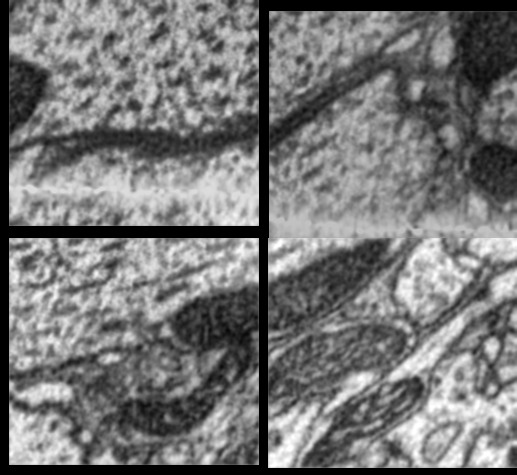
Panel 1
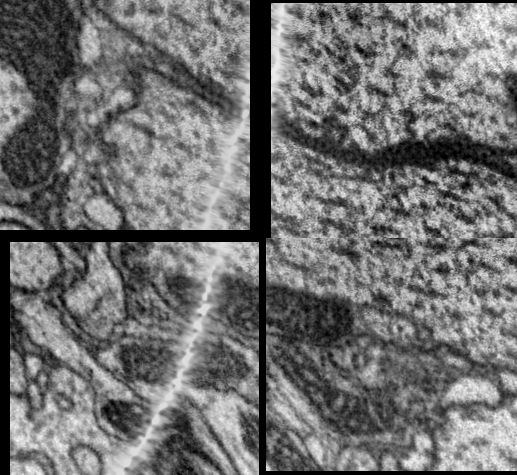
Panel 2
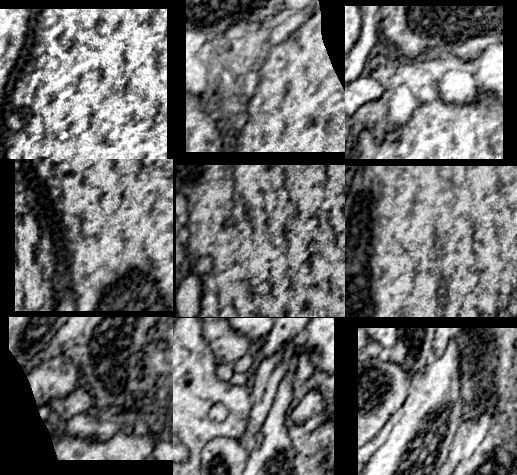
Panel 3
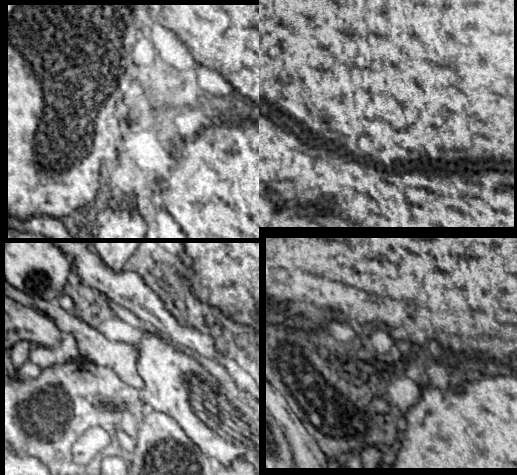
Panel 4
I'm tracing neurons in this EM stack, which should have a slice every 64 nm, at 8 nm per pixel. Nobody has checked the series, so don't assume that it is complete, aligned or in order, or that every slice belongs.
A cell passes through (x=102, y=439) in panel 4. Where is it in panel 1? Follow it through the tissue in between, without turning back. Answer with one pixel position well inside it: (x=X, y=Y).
(x=438, y=444)

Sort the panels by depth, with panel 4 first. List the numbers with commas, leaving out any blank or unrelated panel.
4, 3, 2, 1

